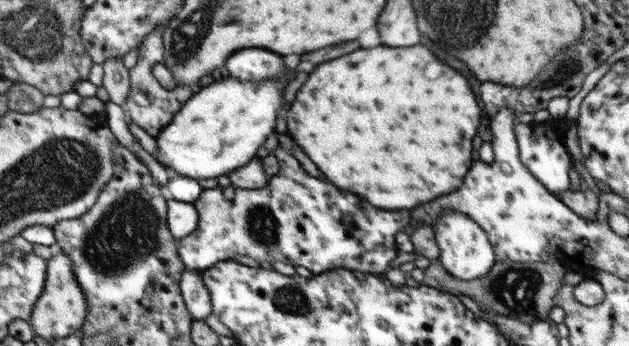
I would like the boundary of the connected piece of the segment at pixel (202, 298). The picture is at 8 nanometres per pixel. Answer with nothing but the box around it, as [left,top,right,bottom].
[180,268,212,321]

